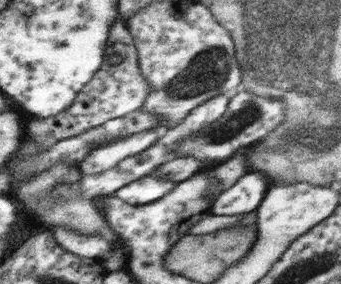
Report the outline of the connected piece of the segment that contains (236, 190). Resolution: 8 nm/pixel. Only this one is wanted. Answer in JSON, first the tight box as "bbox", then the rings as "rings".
{"bbox":[212,172,270,216],"rings":[[[247,172],[213,201],[212,213],[234,216],[255,211],[264,199],[268,187],[270,185],[263,173]]]}

